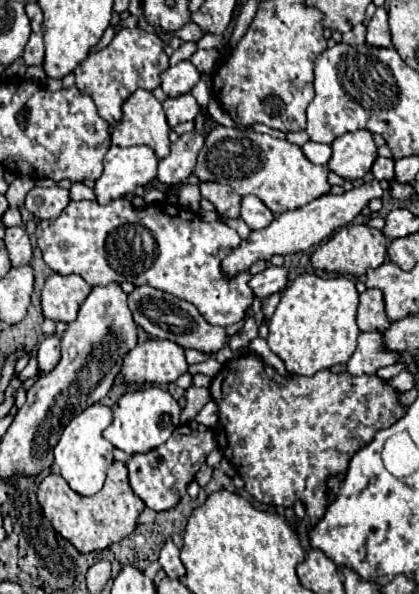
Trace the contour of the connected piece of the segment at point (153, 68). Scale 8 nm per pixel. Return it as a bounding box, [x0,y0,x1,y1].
[75,28,169,126]

